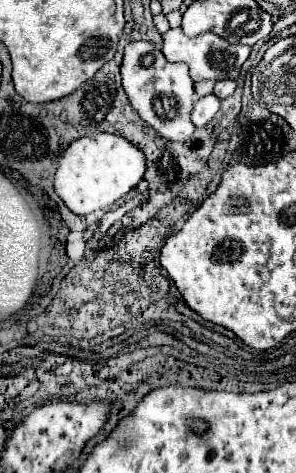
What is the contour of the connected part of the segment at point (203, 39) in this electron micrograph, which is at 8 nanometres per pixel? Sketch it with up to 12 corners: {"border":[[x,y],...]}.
{"border":[[163,33],[161,53],[193,81],[237,79],[249,45],[215,33]]}

